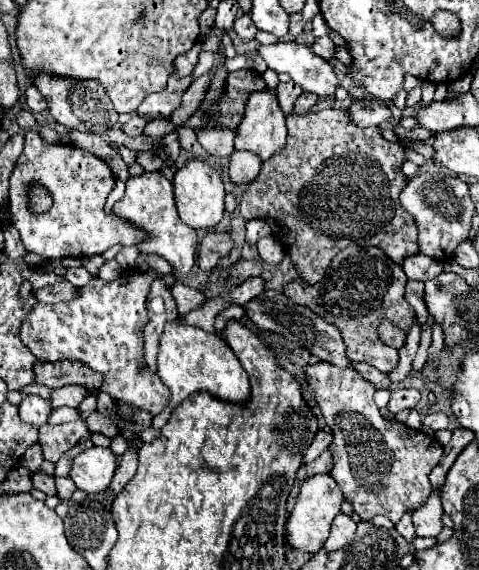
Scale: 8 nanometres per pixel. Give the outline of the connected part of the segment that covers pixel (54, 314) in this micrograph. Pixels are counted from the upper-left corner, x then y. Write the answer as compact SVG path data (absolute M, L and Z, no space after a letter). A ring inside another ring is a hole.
M126 270L112 282L90 278L90 284L78 288L78 296L70 302L38 302L20 328L22 344L26 344L26 348L44 362L72 360L86 364L104 376L100 390L110 394L116 402L124 402L156 416L162 408L166 408L170 398L170 392L166 392L160 376L144 362L142 330L146 326L146 298L156 278L162 278L166 288L176 282L174 274L164 276L154 270Z

